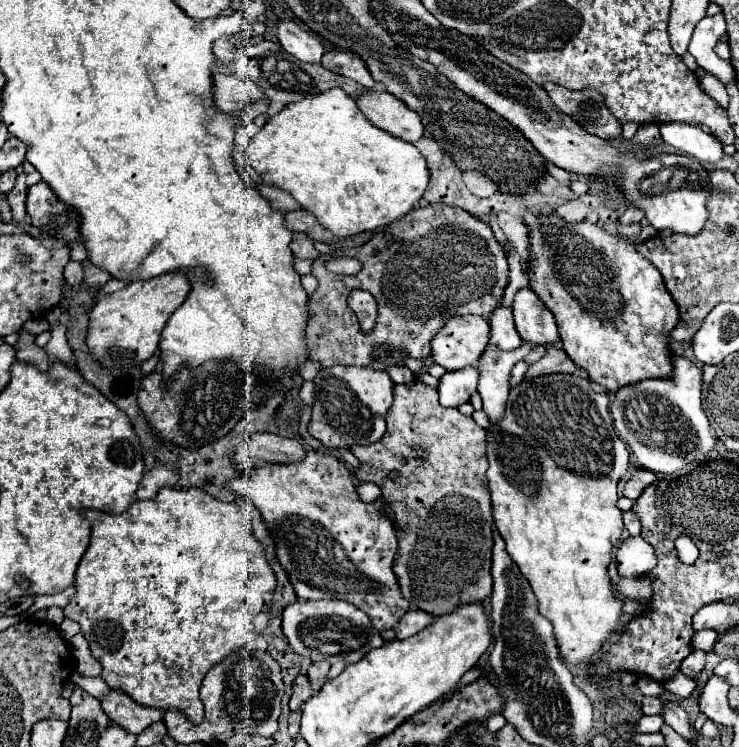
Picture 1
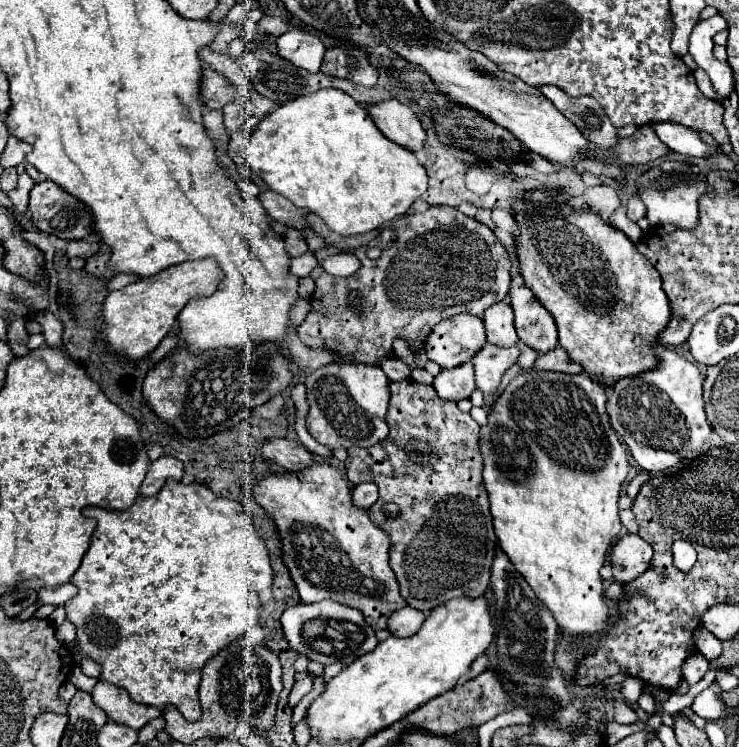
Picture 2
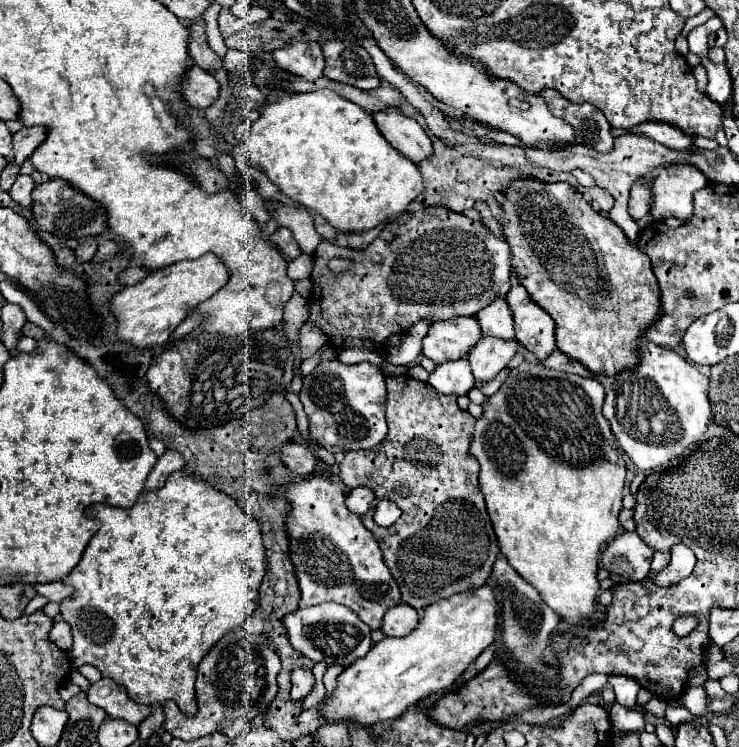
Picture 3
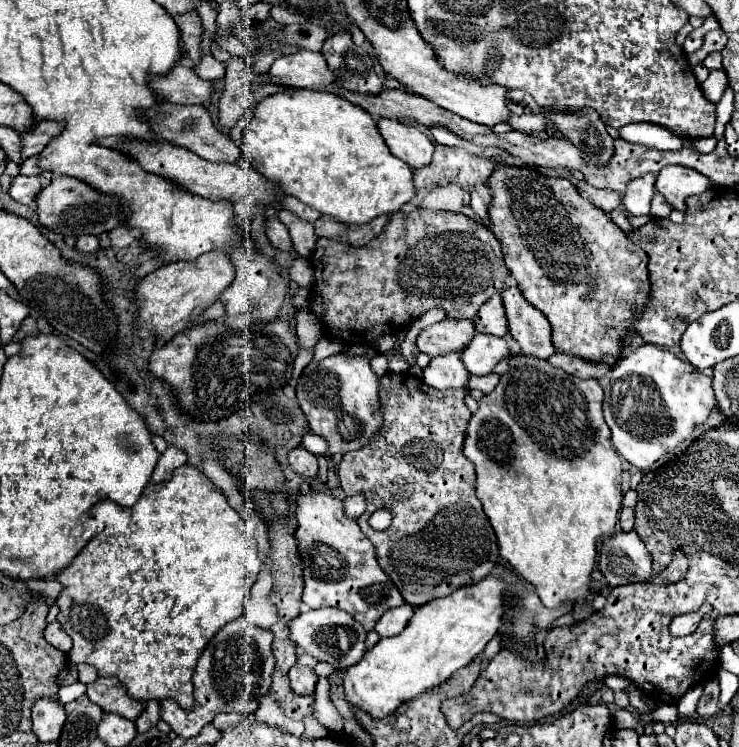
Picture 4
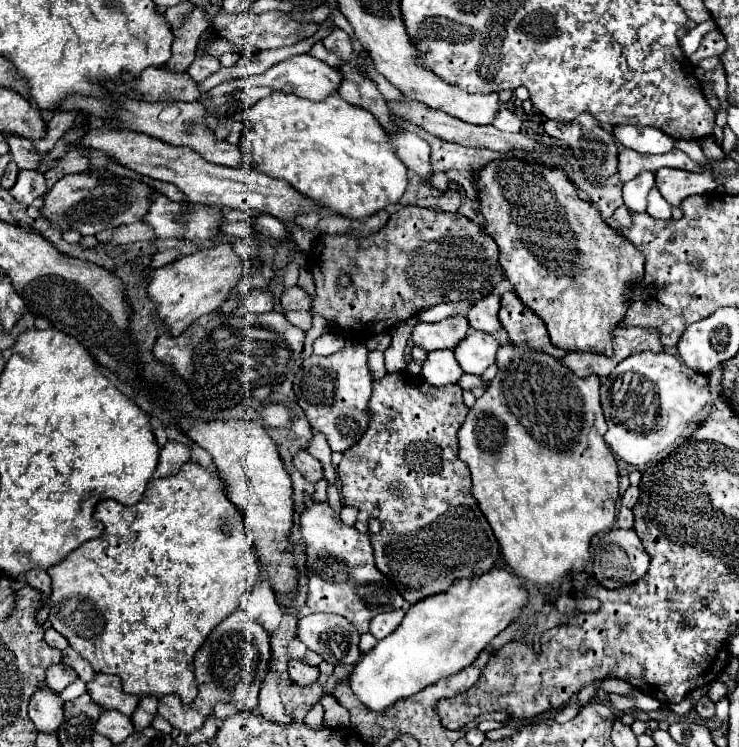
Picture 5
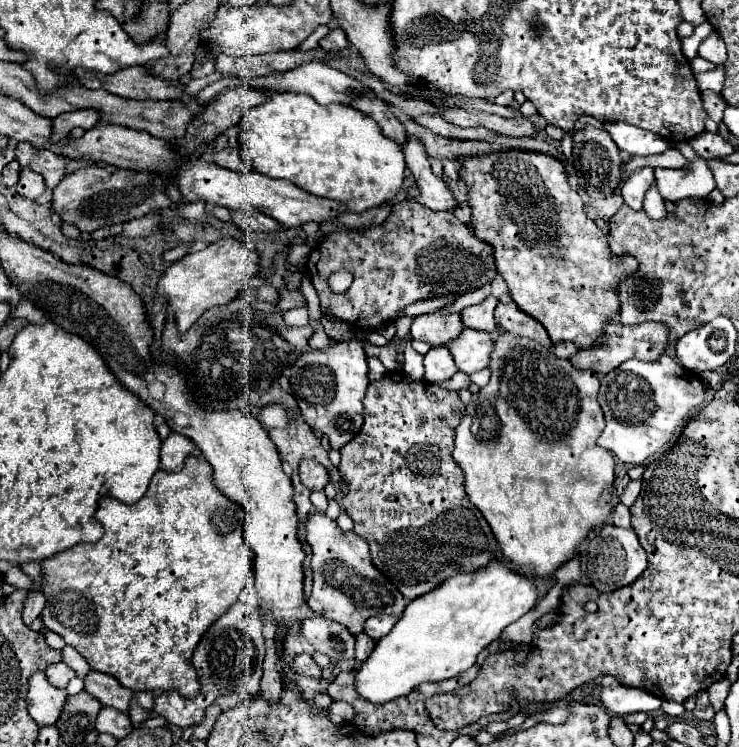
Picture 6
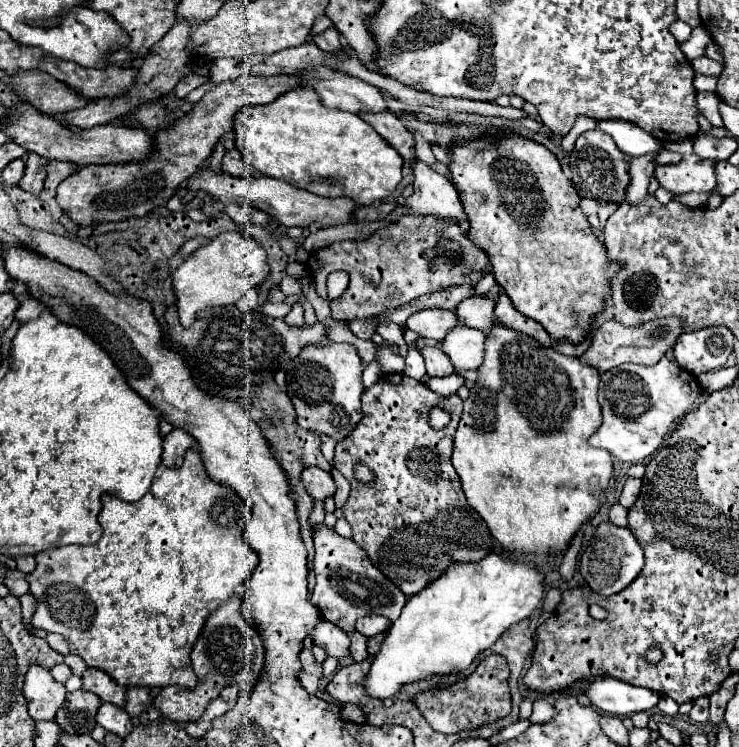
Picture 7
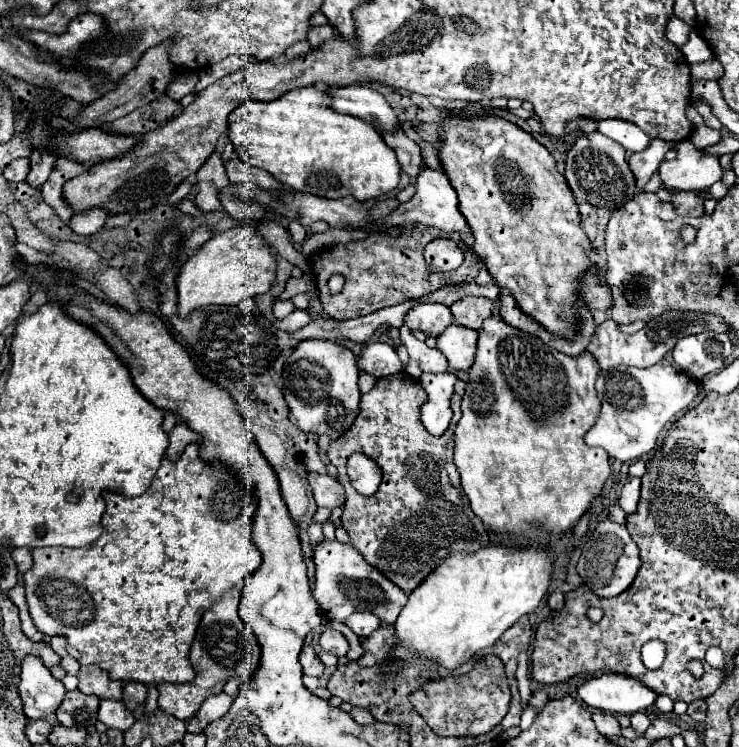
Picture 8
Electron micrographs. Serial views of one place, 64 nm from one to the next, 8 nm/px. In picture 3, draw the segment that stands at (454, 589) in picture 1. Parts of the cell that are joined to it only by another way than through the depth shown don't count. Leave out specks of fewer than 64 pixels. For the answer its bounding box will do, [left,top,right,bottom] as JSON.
[340,374,500,612]

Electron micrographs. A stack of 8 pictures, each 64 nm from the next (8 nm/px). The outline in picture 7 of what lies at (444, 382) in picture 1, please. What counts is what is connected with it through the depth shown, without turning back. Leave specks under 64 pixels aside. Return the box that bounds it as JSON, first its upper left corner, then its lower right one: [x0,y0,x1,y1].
[412,344,454,376]

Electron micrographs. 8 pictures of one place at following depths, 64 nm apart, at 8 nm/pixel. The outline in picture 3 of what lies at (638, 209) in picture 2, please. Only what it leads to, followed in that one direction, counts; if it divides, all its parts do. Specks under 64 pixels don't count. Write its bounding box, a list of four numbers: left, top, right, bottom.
[628,178,652,220]

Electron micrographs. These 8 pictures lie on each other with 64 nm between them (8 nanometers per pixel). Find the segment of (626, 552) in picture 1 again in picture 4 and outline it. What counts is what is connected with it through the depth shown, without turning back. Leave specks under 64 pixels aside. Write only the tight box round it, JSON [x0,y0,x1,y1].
[598,530,652,588]

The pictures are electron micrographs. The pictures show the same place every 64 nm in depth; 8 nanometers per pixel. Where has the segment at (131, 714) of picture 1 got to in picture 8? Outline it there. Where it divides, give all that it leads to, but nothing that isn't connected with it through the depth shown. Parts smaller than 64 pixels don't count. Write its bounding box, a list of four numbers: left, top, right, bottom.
[78,666,122,698]

